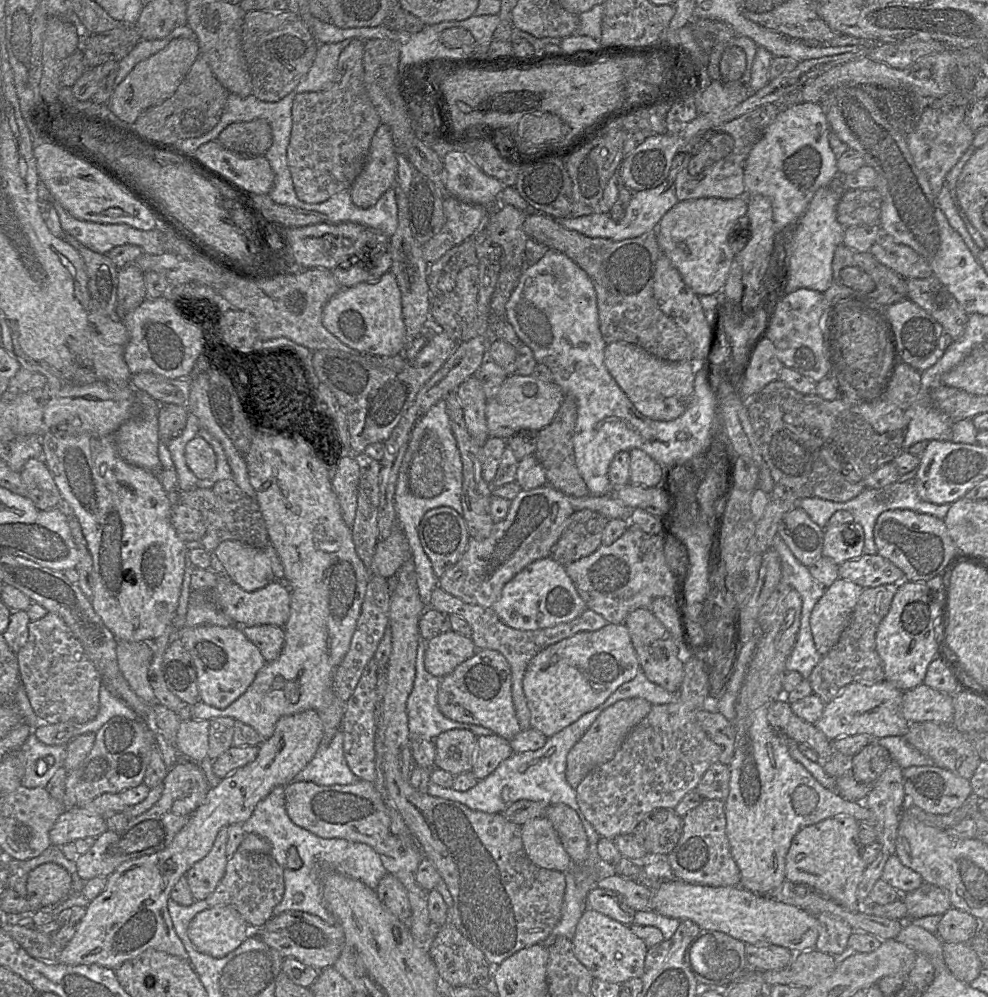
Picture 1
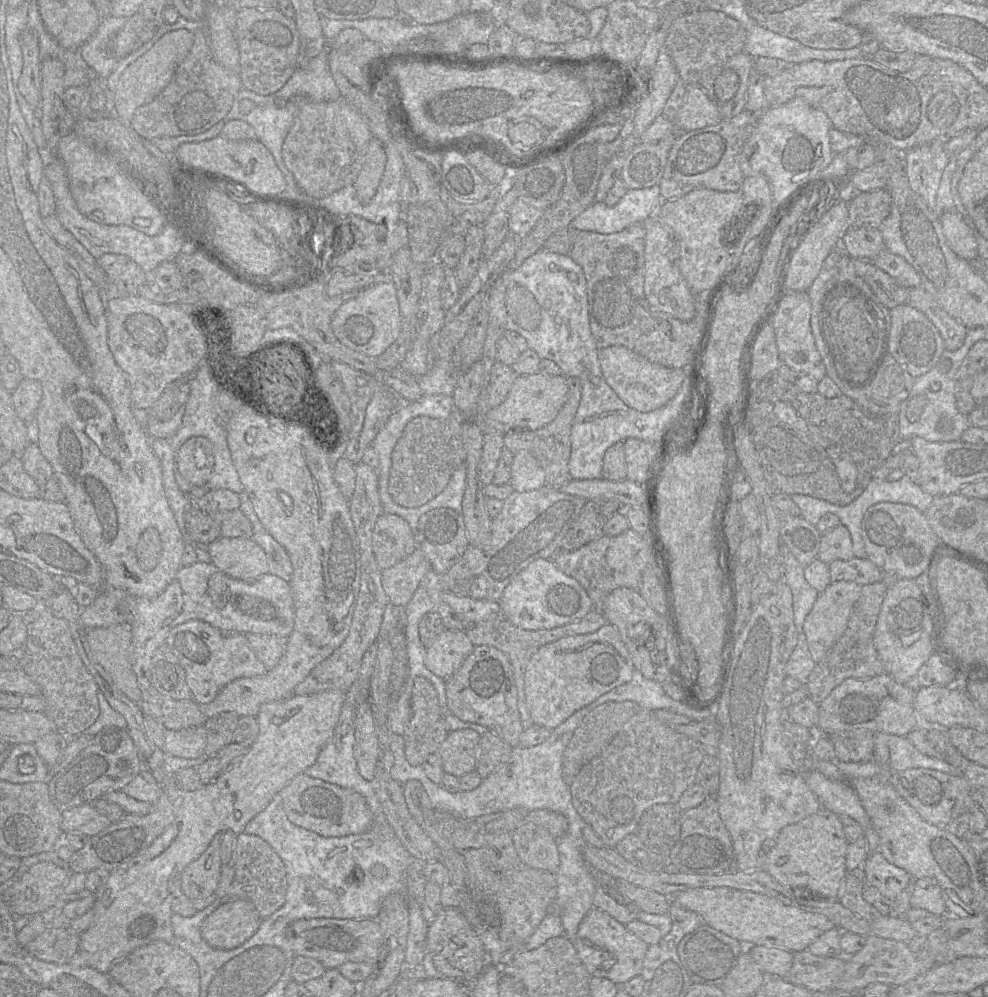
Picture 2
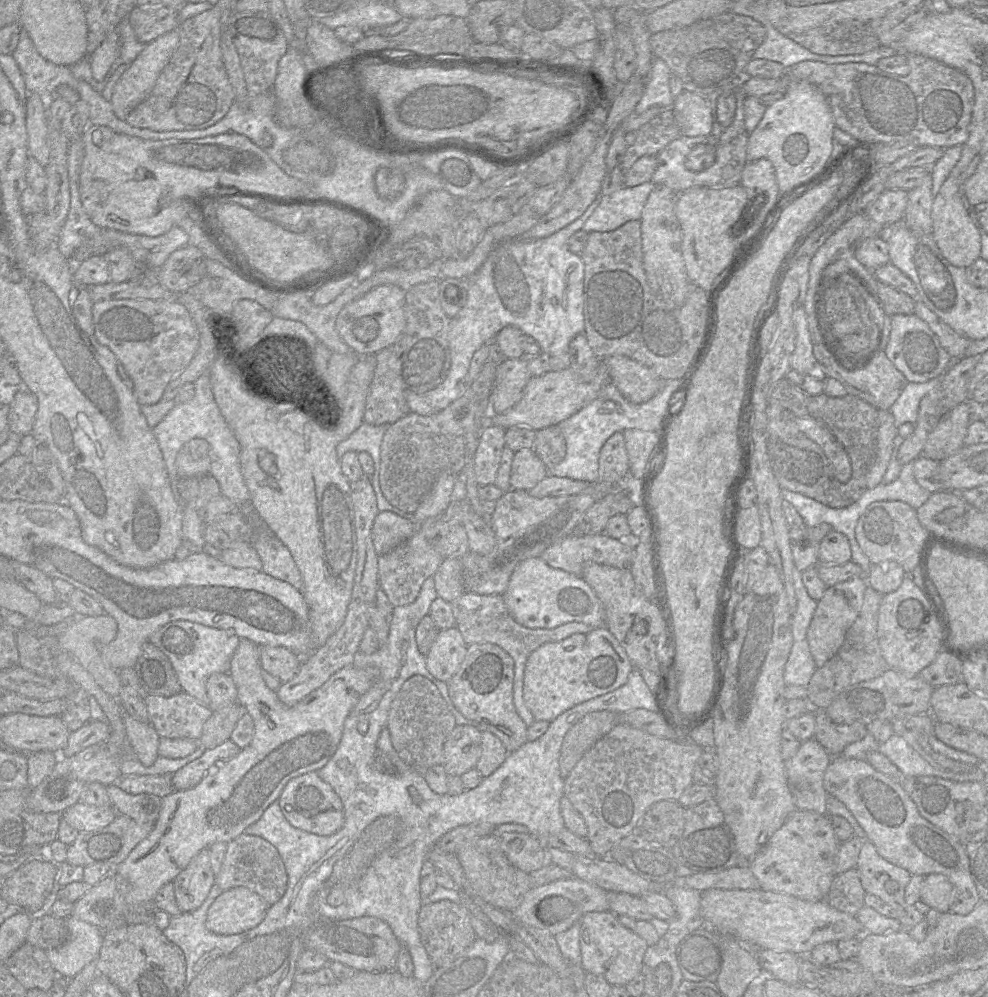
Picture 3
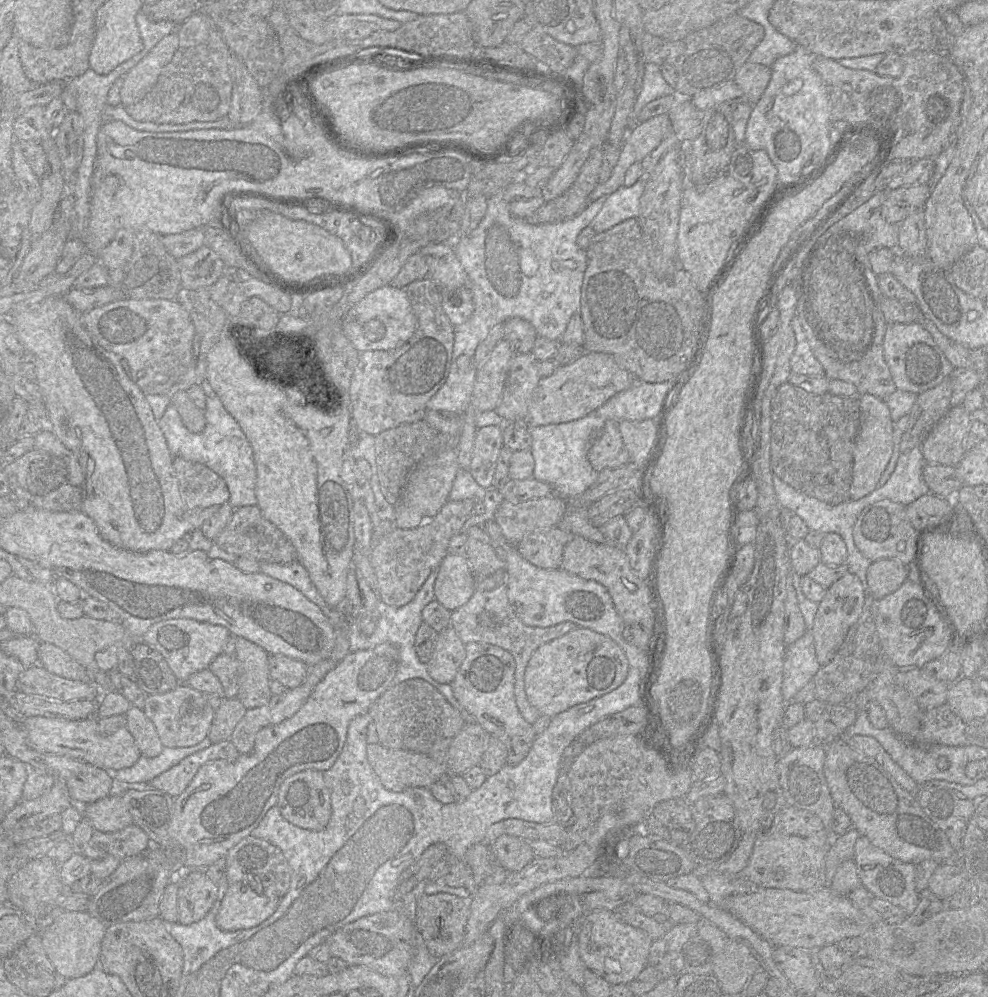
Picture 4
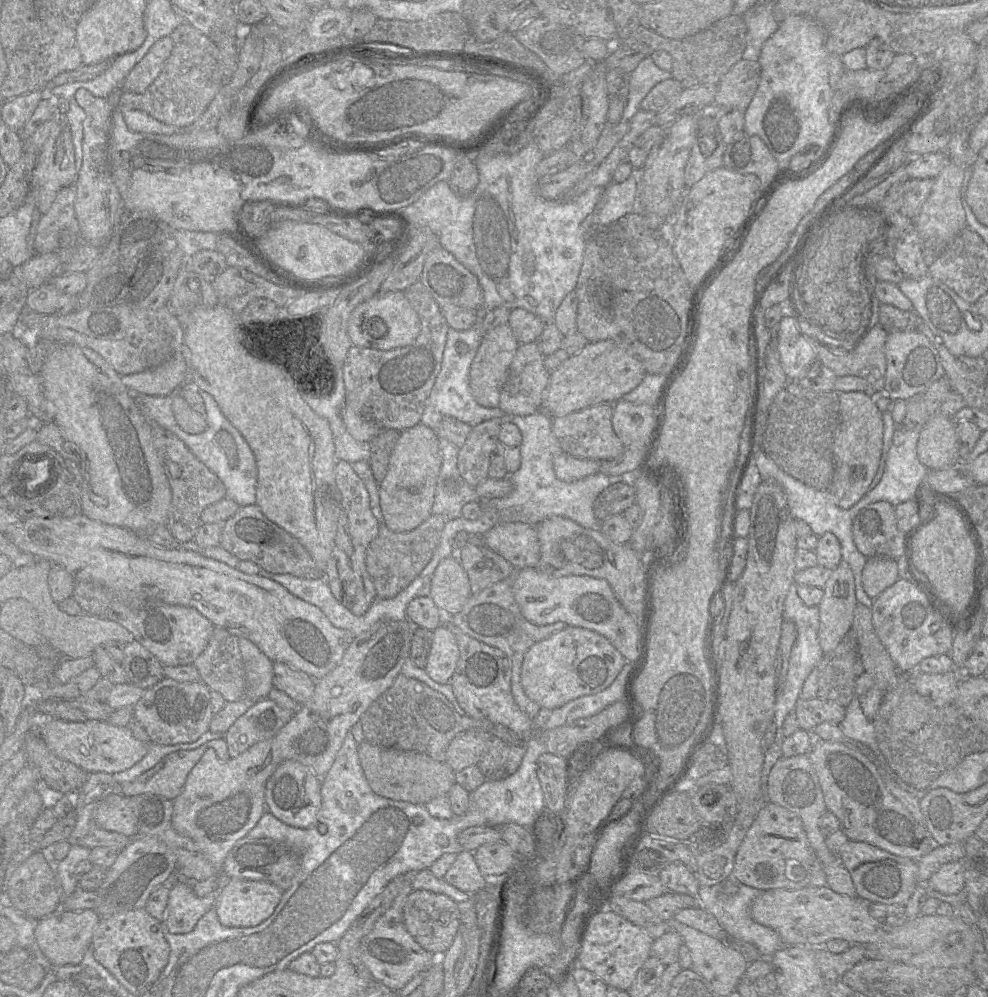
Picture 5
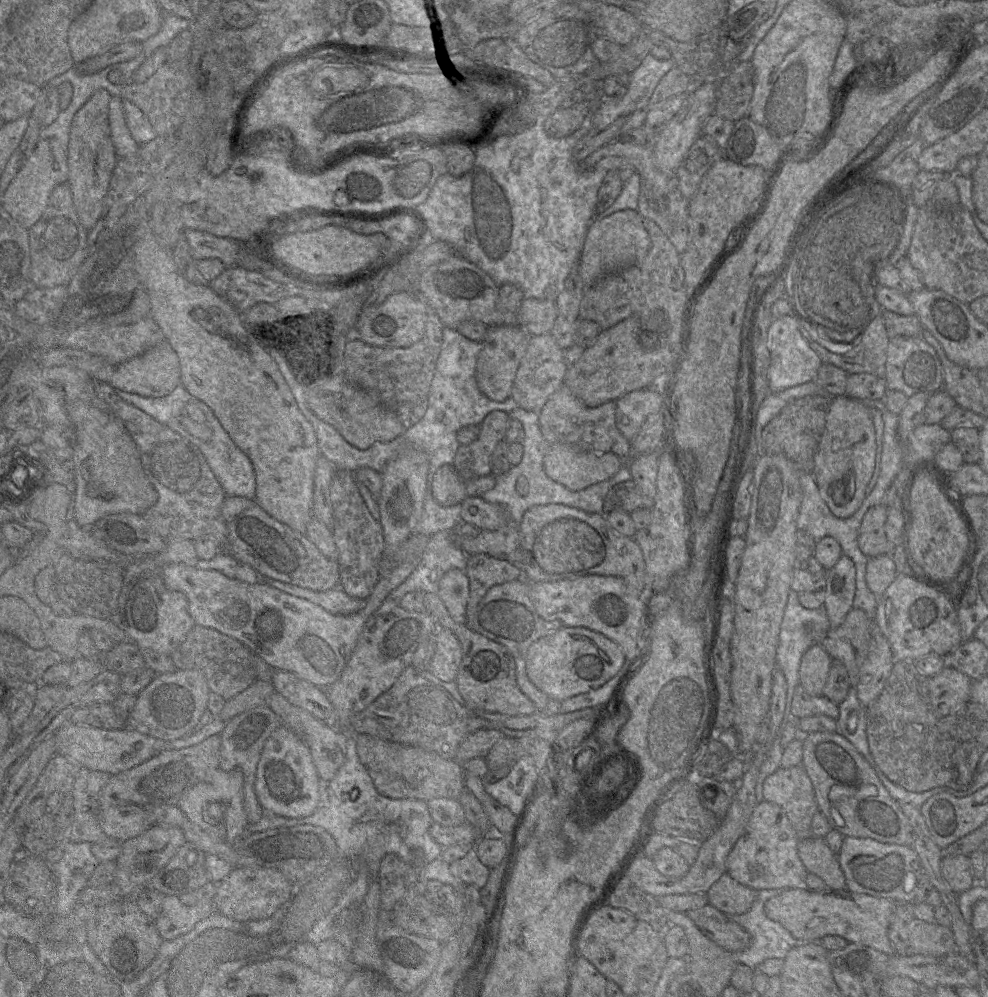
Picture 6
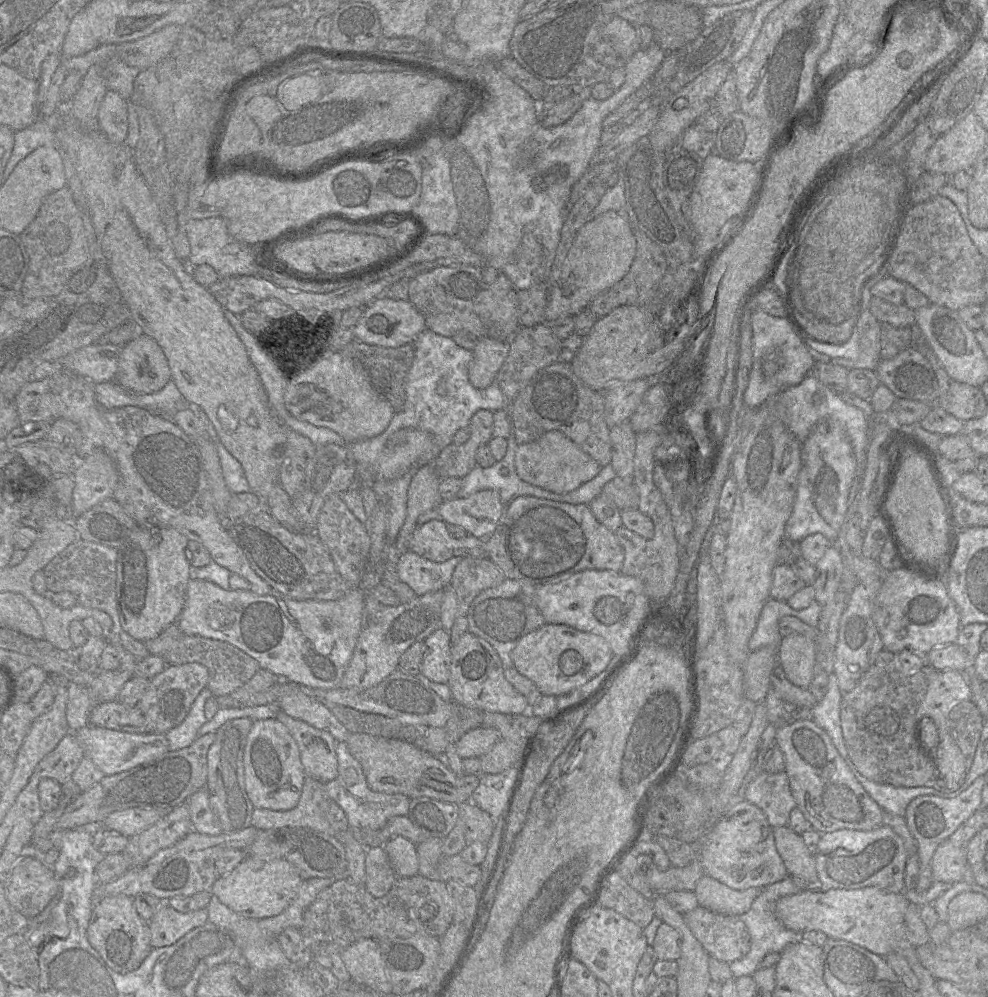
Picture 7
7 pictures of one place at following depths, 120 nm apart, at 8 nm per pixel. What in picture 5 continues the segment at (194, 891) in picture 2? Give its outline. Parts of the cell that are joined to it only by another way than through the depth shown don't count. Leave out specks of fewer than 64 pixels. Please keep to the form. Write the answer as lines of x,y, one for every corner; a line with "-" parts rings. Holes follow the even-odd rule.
173,878
163,920
165,930
174,934
192,931
198,920
215,905
217,894
214,891
198,897
190,882

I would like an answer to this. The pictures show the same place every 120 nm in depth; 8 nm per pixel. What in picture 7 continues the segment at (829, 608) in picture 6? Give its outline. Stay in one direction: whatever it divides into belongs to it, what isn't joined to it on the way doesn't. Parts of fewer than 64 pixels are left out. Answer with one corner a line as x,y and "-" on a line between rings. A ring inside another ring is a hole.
831,544
815,567
816,575
812,586
815,600
823,607
841,587
844,564
838,547

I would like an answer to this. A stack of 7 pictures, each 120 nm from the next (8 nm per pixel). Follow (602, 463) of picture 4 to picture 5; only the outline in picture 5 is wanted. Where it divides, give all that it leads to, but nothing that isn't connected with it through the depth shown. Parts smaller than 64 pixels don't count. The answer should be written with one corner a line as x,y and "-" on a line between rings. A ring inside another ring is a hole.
601,403
565,416
552,417
552,430
562,450
572,456
607,461
621,456
626,447
613,428
614,404

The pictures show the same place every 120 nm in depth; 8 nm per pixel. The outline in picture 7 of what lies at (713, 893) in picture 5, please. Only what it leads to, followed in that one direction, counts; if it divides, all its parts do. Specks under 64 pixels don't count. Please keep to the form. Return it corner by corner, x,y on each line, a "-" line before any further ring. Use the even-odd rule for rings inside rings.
787,876
782,881
762,888
762,892
755,899
751,908
745,914
738,916
746,925
750,934
750,950
743,958
728,963
734,979
741,976
752,976
767,954
773,952
782,953
790,944
798,940
799,934
787,929
776,918
774,908
781,897
796,894
800,891
801,889
793,884
791,877

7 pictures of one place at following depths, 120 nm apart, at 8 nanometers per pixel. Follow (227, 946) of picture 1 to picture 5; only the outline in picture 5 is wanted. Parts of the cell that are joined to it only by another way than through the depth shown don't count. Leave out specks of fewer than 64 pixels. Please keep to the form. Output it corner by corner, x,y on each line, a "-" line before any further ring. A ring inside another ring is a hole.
225,877
214,907
222,925
252,927
273,913
282,893
283,890
266,880

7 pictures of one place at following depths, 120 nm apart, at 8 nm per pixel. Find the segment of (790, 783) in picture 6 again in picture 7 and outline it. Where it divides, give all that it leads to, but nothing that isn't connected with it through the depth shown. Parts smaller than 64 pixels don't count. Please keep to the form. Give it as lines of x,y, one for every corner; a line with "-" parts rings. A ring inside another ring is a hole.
784,771
759,774
748,785
743,799
761,809
773,828
787,826
789,815
796,808

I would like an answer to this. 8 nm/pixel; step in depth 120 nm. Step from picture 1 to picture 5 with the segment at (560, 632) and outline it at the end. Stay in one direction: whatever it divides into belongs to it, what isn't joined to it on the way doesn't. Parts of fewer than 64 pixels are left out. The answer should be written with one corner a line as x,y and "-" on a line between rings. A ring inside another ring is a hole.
511,580
499,581
477,594
471,595
463,609
449,619
457,629
500,649
508,656
512,668
511,690
514,700
526,715
534,718
541,707
526,695
522,687
521,670
524,656
535,643
563,630
567,625
563,622
556,622
539,626
526,620
515,600

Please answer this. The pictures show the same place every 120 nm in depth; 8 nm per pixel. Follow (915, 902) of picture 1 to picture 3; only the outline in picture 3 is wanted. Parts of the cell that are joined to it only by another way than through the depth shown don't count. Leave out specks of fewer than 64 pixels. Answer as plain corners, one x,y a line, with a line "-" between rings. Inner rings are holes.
943,874
926,875
922,883
920,900
929,908
945,913
950,910
953,900
953,885

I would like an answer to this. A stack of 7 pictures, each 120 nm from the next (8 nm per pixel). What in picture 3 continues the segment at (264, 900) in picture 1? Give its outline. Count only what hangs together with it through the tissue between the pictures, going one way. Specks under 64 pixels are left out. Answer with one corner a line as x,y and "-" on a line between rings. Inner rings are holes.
242,833
227,843
227,850
215,884
223,891
245,887
261,896
268,905
279,901
287,888
287,873
277,849
265,839

